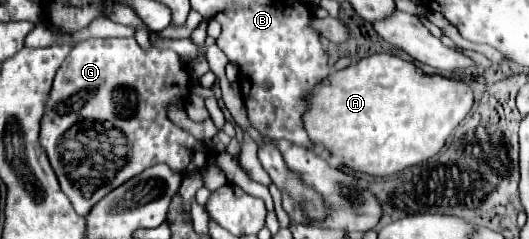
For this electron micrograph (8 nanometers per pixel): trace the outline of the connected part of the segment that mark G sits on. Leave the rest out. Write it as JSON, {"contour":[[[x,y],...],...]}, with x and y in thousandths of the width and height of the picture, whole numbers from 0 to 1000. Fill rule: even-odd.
{"contour":[[[170,159],[151,176],[132,218],[102,326],[102,360],[87,427],[76,603],[95,661],[117,803],[132,828],[140,879],[151,904],[170,895],[174,862],[181,862],[200,812],[284,695],[310,678],[340,728],[386,703],[386,678],[393,678],[393,628],[386,594],[371,586],[318,494],[321,444],[348,444],[355,351],[359,310],[333,218],[306,209],[291,184],[284,209],[268,209],[253,159]]]}

